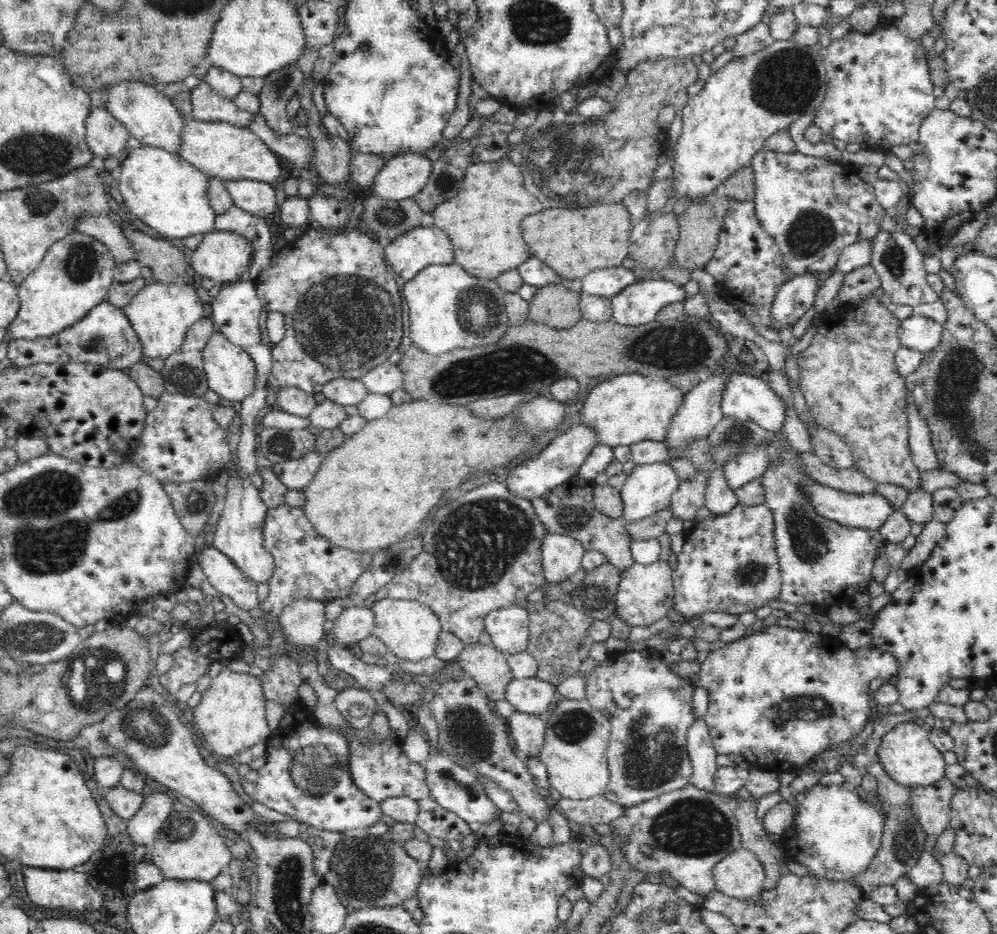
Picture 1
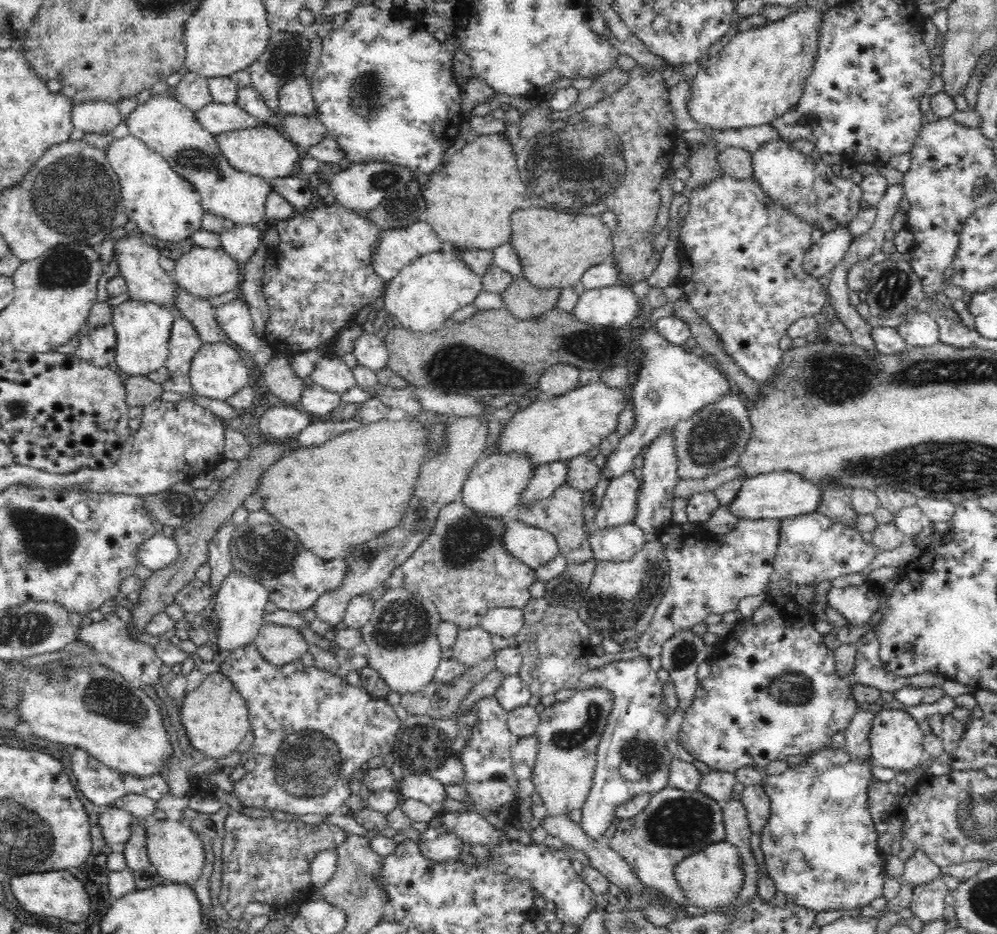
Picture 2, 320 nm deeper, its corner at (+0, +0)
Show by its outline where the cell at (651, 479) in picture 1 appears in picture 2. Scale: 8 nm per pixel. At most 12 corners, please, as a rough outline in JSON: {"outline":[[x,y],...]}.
{"outline":[[613,478],[597,513],[599,529],[635,522],[641,484]]}

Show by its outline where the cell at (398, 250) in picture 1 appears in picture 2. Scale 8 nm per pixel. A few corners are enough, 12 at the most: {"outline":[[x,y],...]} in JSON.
{"outline":[[426,220],[382,229],[372,266],[391,281],[420,256],[442,251]]}

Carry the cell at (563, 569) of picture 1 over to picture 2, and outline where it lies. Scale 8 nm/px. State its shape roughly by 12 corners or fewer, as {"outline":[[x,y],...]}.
{"outline":[[507,520],[504,545],[536,569],[561,555],[556,535]]}

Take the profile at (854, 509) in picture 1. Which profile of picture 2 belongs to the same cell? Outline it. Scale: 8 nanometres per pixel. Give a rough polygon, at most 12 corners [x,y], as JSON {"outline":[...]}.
{"outline":[[796,471],[745,478],[738,518],[814,513],[823,491]]}

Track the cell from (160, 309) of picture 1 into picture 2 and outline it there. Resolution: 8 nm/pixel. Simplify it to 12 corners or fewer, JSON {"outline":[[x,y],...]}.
{"outline":[[132,299],[112,312],[116,362],[128,375],[165,366],[168,303]]}

